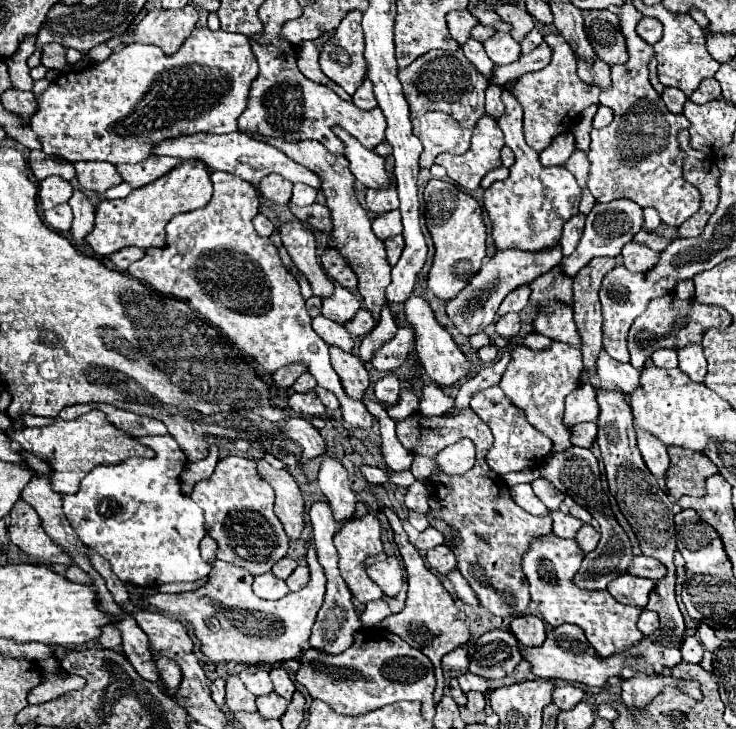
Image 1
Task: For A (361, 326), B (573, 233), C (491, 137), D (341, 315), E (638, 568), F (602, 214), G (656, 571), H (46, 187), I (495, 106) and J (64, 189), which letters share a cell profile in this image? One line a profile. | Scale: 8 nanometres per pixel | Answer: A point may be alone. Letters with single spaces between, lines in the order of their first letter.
A
B
C
D
E G
F
H J
I

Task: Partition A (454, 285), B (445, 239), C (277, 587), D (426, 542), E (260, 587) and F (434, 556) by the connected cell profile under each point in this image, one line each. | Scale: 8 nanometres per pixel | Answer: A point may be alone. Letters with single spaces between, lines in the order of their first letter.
A B
C E
D
F

